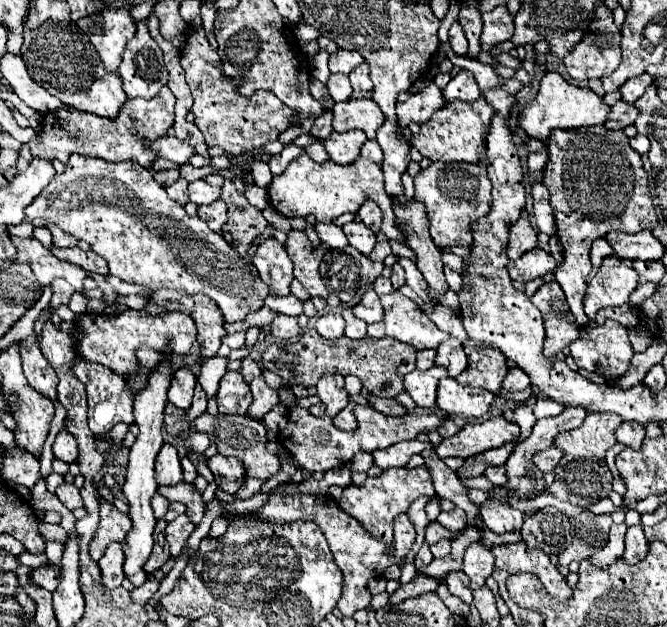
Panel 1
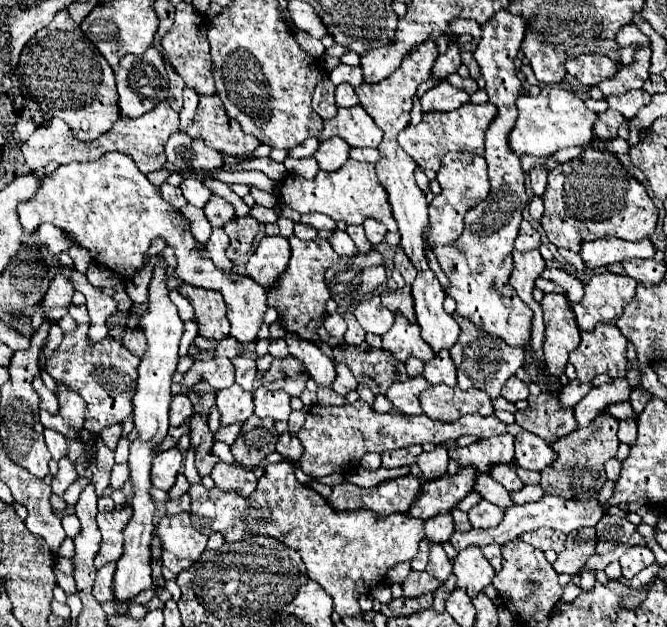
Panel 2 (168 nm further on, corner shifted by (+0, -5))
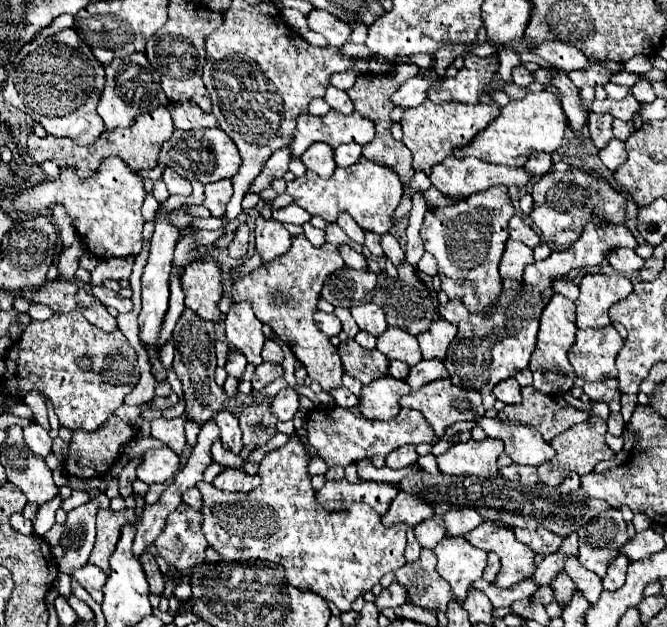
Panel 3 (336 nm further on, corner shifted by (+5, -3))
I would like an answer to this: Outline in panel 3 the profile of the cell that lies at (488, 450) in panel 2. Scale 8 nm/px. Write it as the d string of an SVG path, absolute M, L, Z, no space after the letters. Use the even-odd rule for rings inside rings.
M486 438L482 442L458 442L444 454L440 454L438 468L442 474L456 476L478 476L484 480L494 480L498 476L496 460L504 452L504 444L498 438Z

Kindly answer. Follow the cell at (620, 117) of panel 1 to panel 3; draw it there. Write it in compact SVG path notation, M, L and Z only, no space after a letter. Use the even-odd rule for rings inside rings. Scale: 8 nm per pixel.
M590 112L588 116L588 126L590 126L590 136L594 140L594 146L602 150L610 138L612 138L612 114L596 114Z

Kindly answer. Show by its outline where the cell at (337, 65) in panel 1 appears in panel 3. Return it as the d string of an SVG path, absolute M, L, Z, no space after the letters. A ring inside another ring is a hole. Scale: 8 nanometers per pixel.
M344 70L344 72L338 72L338 74L330 76L330 84L336 86L336 88L340 88L340 90L352 88L354 82L356 82L356 74L352 70Z

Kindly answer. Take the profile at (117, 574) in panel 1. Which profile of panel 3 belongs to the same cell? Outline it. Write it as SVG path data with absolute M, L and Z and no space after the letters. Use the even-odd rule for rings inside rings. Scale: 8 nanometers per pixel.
M86 564L78 570L72 572L72 576L82 584L82 588L100 604L102 602L102 586L106 582L106 572L102 572L100 568L92 566L92 564Z

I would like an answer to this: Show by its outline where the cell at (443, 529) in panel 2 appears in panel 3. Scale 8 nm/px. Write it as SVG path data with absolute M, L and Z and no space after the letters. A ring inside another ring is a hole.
M432 516L432 518L424 520L420 526L414 526L414 534L416 534L416 540L420 542L422 548L430 548L430 550L436 548L436 544L446 534L444 518L442 516Z

